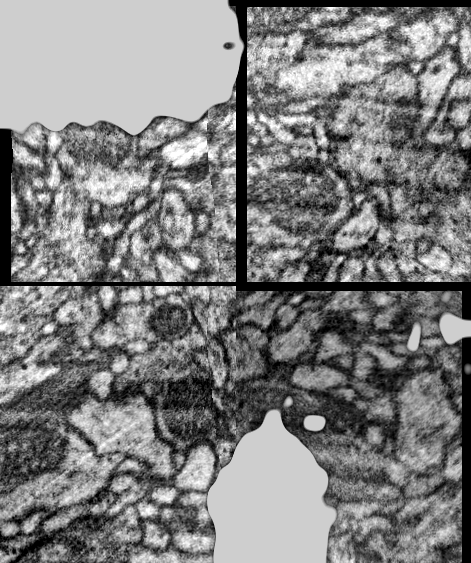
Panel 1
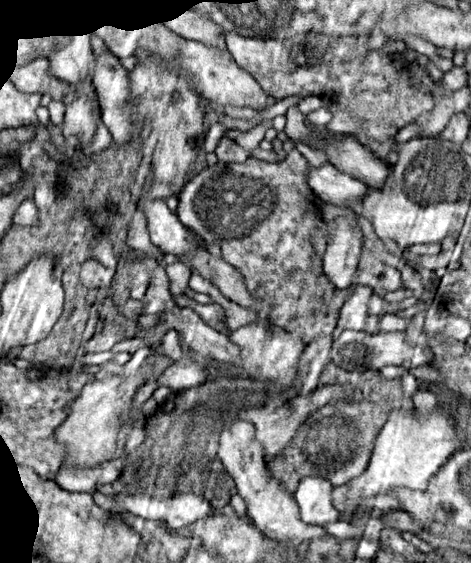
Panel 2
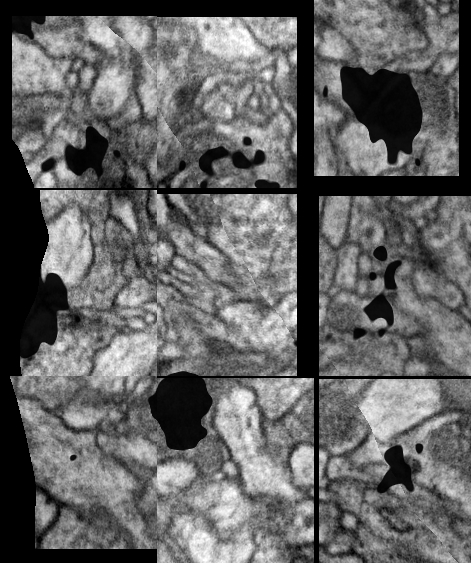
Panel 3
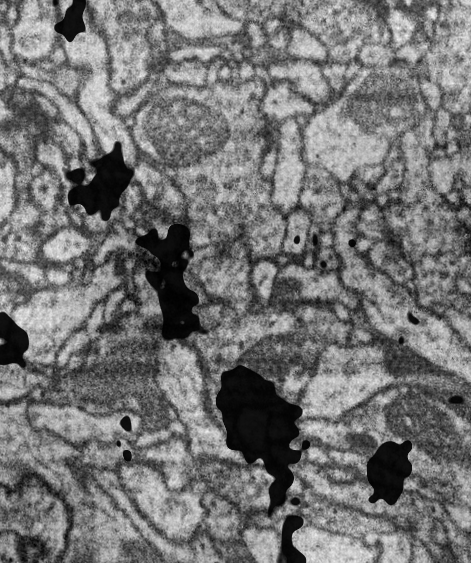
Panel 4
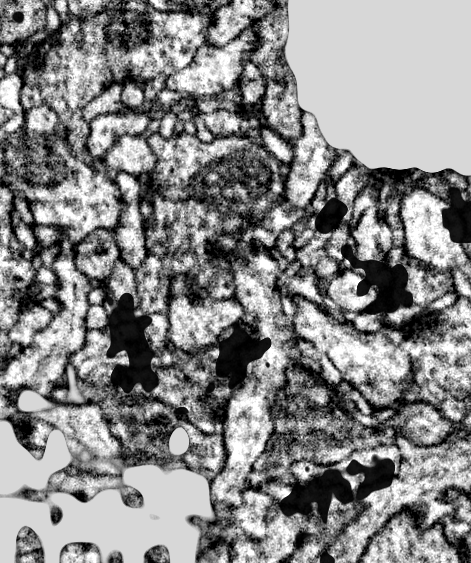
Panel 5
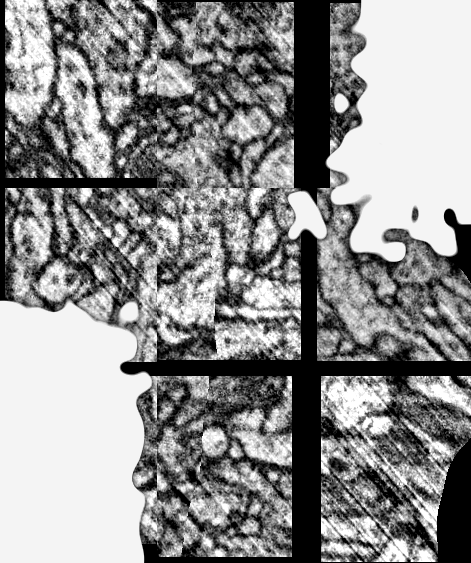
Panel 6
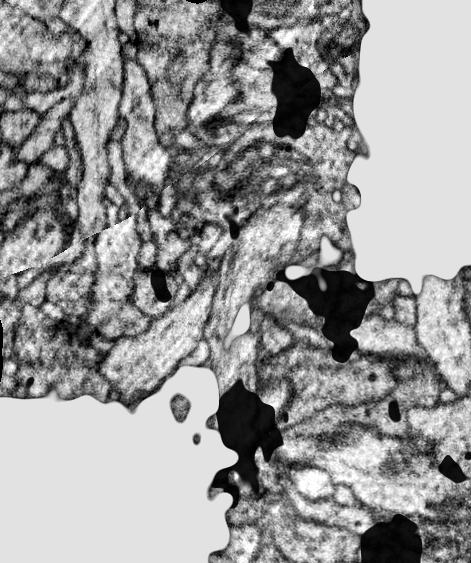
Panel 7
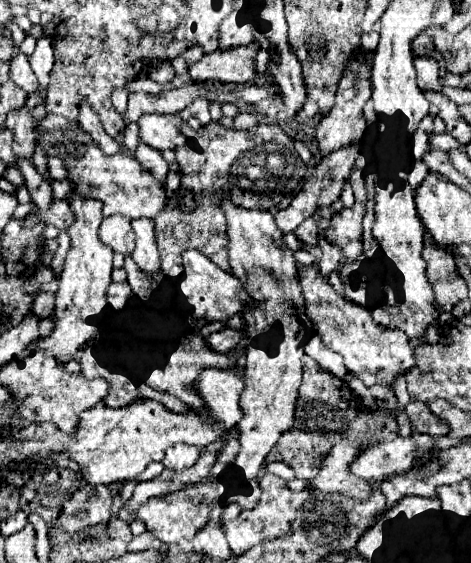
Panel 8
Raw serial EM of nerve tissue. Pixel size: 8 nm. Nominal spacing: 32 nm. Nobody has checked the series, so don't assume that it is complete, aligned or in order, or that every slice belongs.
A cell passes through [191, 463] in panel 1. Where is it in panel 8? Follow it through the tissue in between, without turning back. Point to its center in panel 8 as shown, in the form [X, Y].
[179, 456]

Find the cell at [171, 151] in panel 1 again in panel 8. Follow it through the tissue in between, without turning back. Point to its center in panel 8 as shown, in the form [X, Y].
[165, 133]

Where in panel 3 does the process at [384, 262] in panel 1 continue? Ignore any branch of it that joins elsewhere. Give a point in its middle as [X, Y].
[155, 243]

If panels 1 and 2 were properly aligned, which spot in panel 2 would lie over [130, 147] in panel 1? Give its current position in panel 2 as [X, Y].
[404, 189]

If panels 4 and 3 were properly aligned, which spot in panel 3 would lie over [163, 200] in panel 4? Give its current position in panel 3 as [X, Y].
[196, 255]

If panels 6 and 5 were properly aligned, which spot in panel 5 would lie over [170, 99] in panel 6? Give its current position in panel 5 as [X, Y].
[206, 96]

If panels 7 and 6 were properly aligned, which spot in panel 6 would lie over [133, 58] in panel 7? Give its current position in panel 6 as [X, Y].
[70, 45]

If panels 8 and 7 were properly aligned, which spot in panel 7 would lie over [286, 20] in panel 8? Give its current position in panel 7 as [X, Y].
[211, 45]

